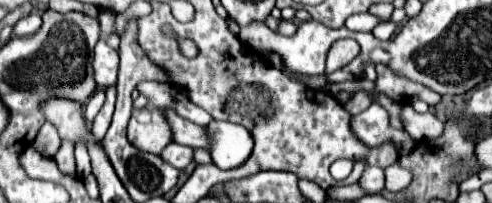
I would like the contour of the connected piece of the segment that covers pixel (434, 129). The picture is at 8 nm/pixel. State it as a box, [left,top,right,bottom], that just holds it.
[401,104,443,142]

